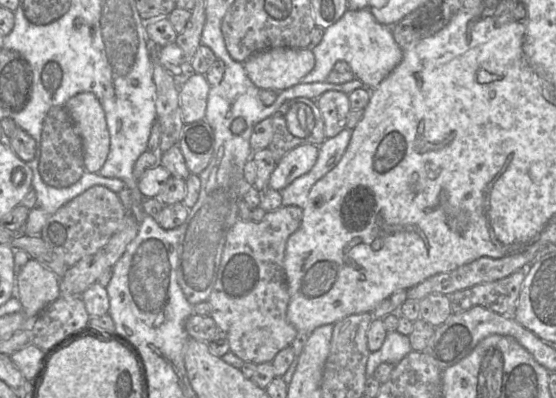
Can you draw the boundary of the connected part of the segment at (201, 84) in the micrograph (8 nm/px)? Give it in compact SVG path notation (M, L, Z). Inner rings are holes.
M193 73L179 89L181 118L184 124L205 118L210 87L205 74Z

